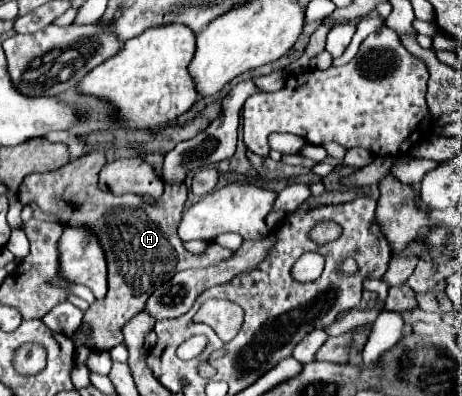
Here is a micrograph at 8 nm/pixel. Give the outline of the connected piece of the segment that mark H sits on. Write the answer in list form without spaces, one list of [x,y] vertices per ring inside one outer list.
[[[91,153],[67,163],[65,167],[49,173],[29,173],[17,199],[23,205],[35,203],[43,213],[53,215],[63,227],[85,227],[97,235],[107,261],[107,297],[95,301],[87,309],[87,319],[93,327],[91,349],[103,347],[105,351],[123,343],[123,325],[145,309],[149,295],[171,279],[177,269],[199,269],[209,263],[219,263],[233,255],[229,249],[209,241],[201,255],[185,249],[177,227],[187,201],[187,185],[165,185],[165,193],[153,203],[143,201],[139,195],[115,197],[97,189],[97,171],[106,163],[105,153]]]

